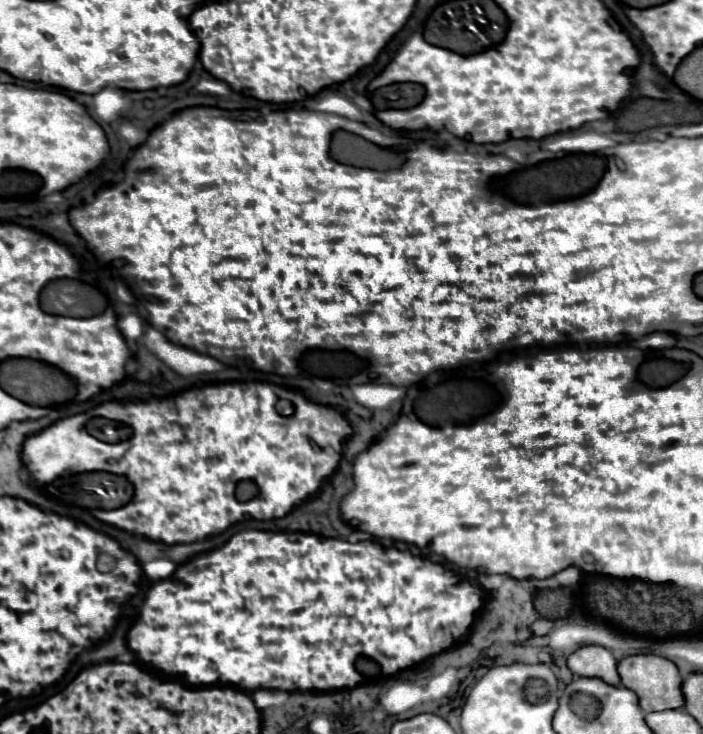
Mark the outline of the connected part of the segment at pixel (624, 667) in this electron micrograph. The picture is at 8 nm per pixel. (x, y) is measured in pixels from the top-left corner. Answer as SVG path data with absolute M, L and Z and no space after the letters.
M639 654L639 656L627 656L619 662L619 676L623 678L623 686L633 690L639 696L639 704L645 712L659 712L669 708L681 708L685 704L683 692L681 692L681 674L677 666L661 656L655 654Z

